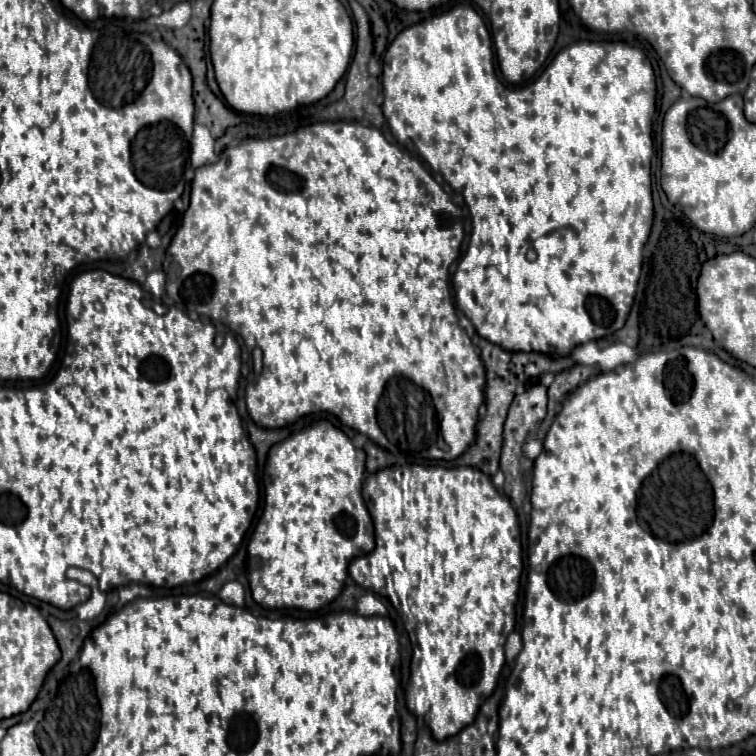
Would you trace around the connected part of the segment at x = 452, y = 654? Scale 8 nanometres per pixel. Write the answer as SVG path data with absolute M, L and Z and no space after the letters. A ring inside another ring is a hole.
M396 466L388 470L380 470L376 474L370 474L364 482L362 496L366 502L366 508L370 510L370 516L374 520L376 530L376 548L368 556L363 554L350 562L350 576L356 584L360 584L366 590L372 590L380 596L385 596L391 605L400 613L404 627L408 633L413 654L410 666L410 679L406 689L407 707L420 719L428 724L434 738L442 742L442 738L450 738L450 734L458 734L462 726L470 726L474 718L478 716L482 704L486 698L492 696L500 670L504 666L504 644L508 634L514 630L514 606L518 600L518 588L520 588L520 574L522 574L522 546L520 546L520 528L516 512L506 496L496 492L490 476L476 468L442 468L442 466Z

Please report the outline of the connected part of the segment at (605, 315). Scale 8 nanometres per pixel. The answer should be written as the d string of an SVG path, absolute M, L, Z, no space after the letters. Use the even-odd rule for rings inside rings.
M456 4L452 10L448 10L446 14L440 14L440 16L434 16L422 24L416 24L416 26L410 26L406 30L402 30L396 40L388 46L386 54L384 54L384 74L382 74L382 84L384 84L384 104L382 104L382 110L384 110L384 116L388 120L388 126L392 128L392 120L406 120L408 124L408 130L410 130L410 140L414 142L414 146L418 148L418 152L424 156L424 160L430 164L430 168L438 174L444 176L444 180L464 196L466 200L466 206L470 210L470 216L472 216L472 236L470 236L470 244L468 244L468 250L464 254L464 258L460 260L458 264L458 270L452 278L452 284L454 284L454 290L456 290L456 302L460 306L460 310L466 314L466 318L470 318L470 322L474 324L476 332L502 346L504 350L510 350L510 352L542 352L542 354L550 354L552 358L556 356L564 356L568 354L570 350L574 350L576 346L580 344L586 344L590 340L598 340L598 338L606 338L606 336L612 336L616 334L624 324L626 324L626 318L630 314L630 306L634 304L634 294L636 294L636 288L638 288L638 278L640 278L640 270L642 270L642 250L644 250L644 244L651 232L653 223L653 199L652 199L652 180L650 180L650 160L652 160L652 154L654 154L654 142L652 142L652 116L656 112L656 76L654 76L654 70L652 70L652 64L650 60L646 58L646 54L638 48L632 48L632 46L626 46L626 44L616 44L616 42L578 42L578 44L572 44L568 48L564 48L554 60L552 64L532 82L528 84L526 88L506 88L496 72L494 72L494 54L492 54L492 38L486 30L486 24L482 20L482 16L470 6L470 4ZM562 230L564 232L570 232L572 234L572 240L570 240L570 246L576 246L580 250L574 250L574 262L570 266L570 270L562 272Z

